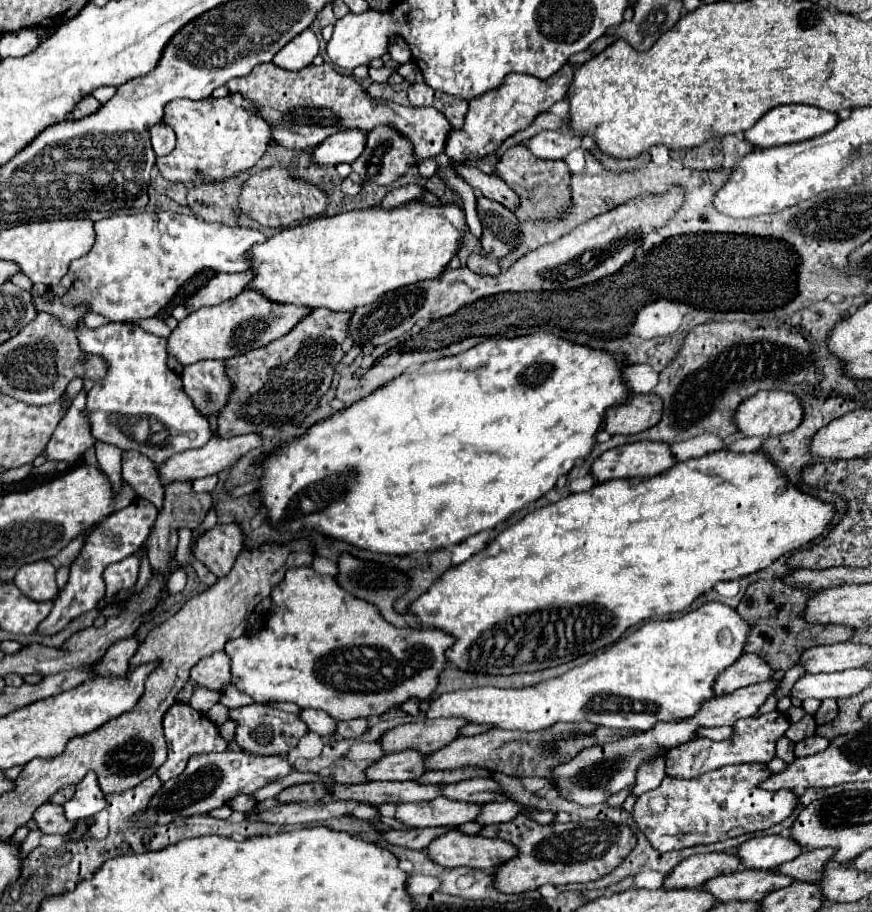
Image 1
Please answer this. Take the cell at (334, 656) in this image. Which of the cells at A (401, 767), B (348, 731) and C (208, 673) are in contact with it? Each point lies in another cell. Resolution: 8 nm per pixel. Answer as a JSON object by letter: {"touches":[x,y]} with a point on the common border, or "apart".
{"A":"apart","B":{"touches":[351,720]},"C":{"touches":[229,665]}}

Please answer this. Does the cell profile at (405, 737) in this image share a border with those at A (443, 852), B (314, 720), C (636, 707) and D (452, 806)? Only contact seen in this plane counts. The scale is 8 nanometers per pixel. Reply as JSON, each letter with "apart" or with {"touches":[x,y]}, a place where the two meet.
{"A":"apart","B":"apart","C":{"touches":[451,716]},"D":"apart"}

